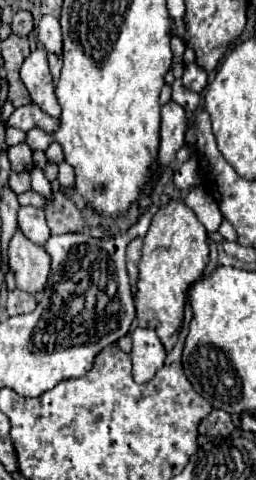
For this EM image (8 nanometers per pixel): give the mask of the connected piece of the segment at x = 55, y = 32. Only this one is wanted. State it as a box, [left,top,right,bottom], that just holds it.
[38,16,62,56]

